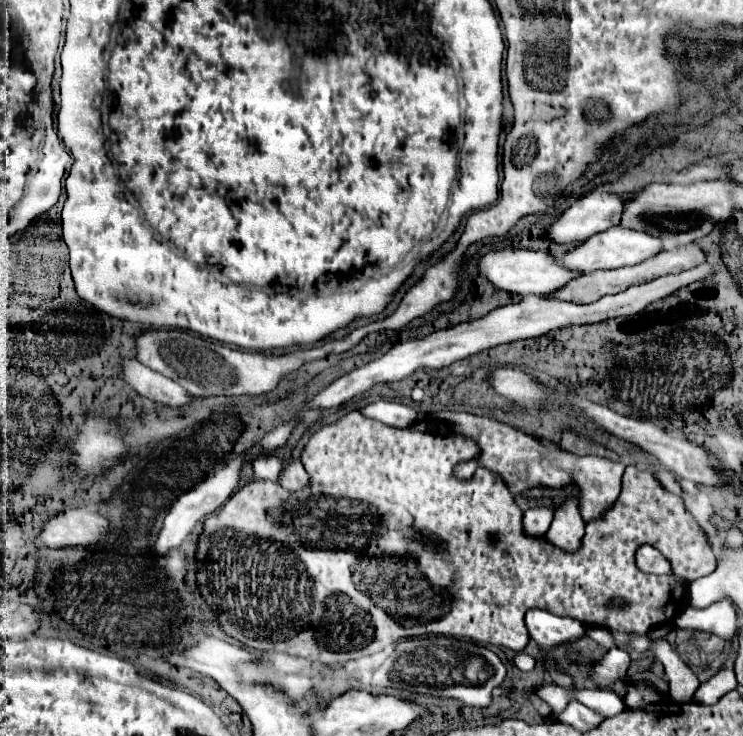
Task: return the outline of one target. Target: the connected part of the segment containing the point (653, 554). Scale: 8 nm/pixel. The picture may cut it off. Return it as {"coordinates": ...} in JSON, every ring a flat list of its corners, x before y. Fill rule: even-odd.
{"coordinates":[[650,545,640,547,635,554,635,561,638,569,645,573,664,575,670,573,670,563]]}

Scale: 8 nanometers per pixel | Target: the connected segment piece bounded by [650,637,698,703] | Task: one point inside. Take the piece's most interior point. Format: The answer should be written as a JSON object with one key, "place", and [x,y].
{"place":[683,682]}

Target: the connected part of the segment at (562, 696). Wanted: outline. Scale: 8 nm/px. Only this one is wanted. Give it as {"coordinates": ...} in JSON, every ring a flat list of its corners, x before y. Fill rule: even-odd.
{"coordinates":[[546,685,546,687,540,687,538,689,538,695,552,707,552,713,558,715,562,713,562,707,568,703,570,699,570,693,566,693,562,687,558,685],[564,703,564,705,562,705]]}

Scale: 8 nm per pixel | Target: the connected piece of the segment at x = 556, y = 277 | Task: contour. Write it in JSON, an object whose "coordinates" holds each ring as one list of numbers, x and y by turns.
{"coordinates":[[496,249,488,251,480,257,478,261,478,273,486,277,496,289,514,293,514,295,540,295,540,293,550,293,558,287,562,287,570,277,576,277,576,271,562,269,548,253,542,251,532,251,532,249]]}

